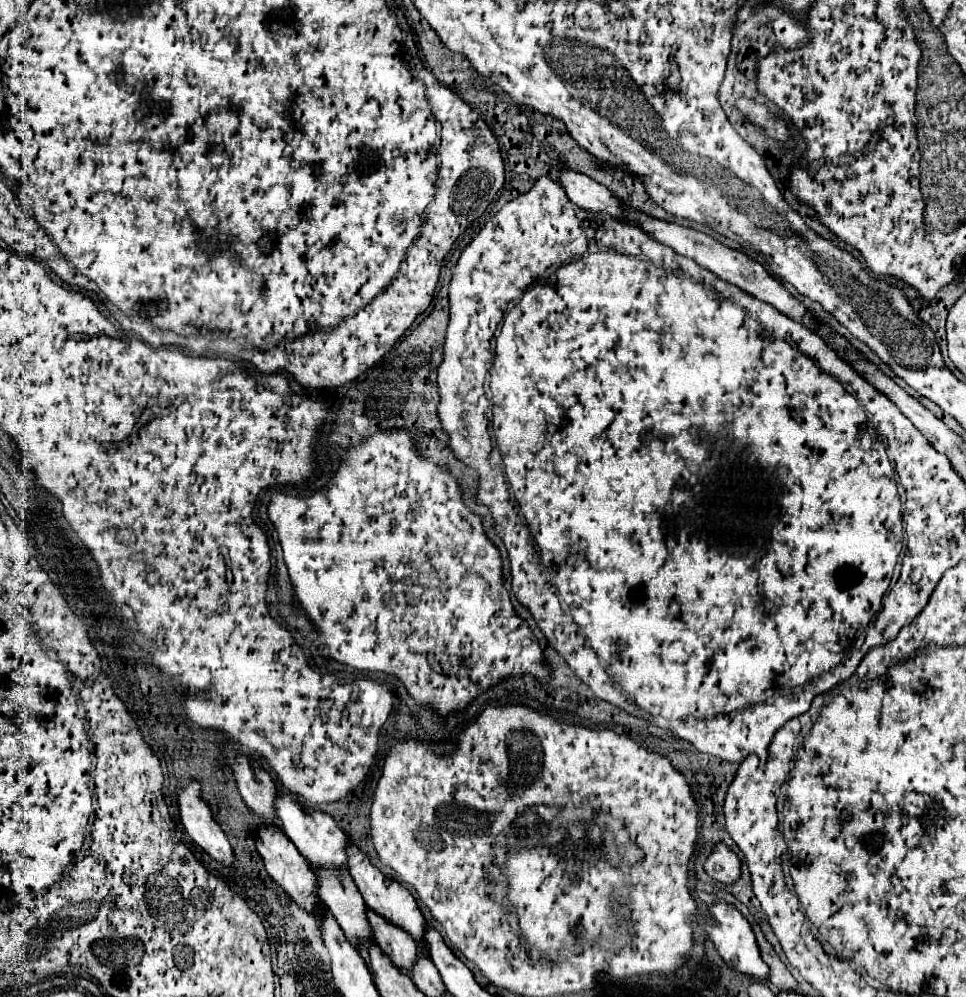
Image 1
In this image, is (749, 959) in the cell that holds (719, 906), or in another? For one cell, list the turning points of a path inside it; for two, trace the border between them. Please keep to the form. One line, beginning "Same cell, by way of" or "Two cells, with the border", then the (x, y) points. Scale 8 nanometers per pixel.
Same cell, by way of (746, 938)

